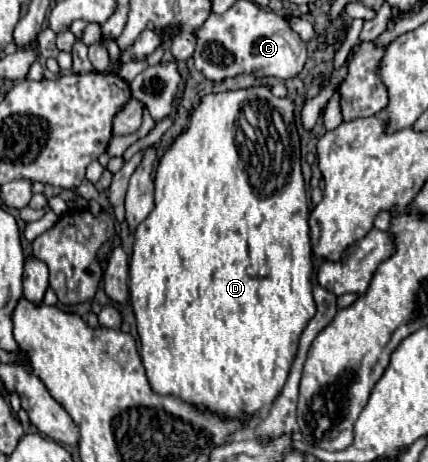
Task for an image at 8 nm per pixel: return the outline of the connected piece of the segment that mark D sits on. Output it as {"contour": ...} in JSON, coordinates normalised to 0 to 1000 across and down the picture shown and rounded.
{"contour":[[[589,186],[565,195],[528,195],[481,203],[444,238],[435,281],[402,307],[379,333],[360,377],[360,455],[346,463],[313,502],[313,537],[304,563],[304,645],[322,697],[327,771],[341,797],[346,827],[369,853],[407,853],[472,887],[495,887],[523,905],[565,905],[570,896],[607,896],[626,883],[682,792],[696,736],[720,693],[738,680],[729,649],[729,537],[720,494],[720,437],[710,381],[701,359],[701,294],[687,255],[687,221],[678,212],[650,212],[631,199],[631,186]]]}

